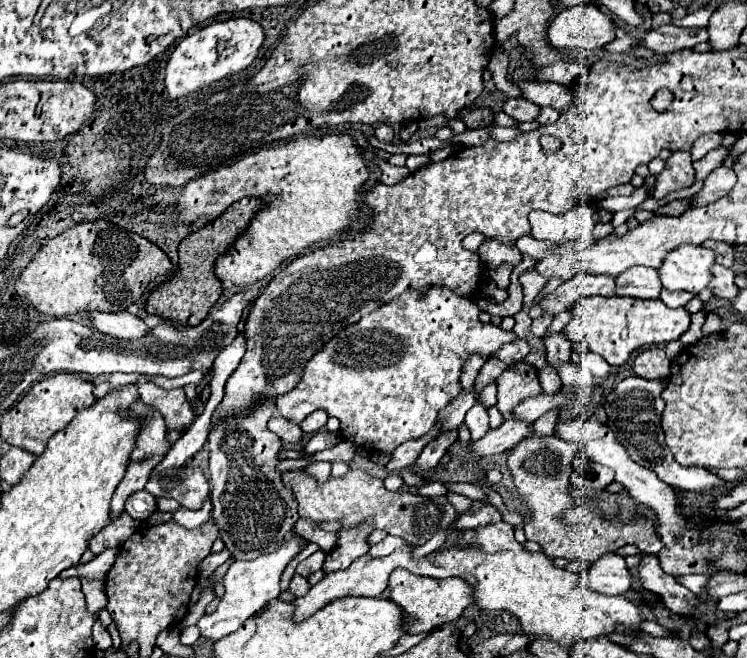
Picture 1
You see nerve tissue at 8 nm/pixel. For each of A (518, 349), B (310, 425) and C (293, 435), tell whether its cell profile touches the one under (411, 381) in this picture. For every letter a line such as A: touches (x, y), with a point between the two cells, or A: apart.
A: touches (503, 346)
B: touches (312, 413)
C: touches (287, 418)

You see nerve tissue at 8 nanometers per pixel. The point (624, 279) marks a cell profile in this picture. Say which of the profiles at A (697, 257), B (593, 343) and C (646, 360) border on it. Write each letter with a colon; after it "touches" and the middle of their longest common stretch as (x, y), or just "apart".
A: touches (660, 279)
B: touches (636, 297)
C: apart

